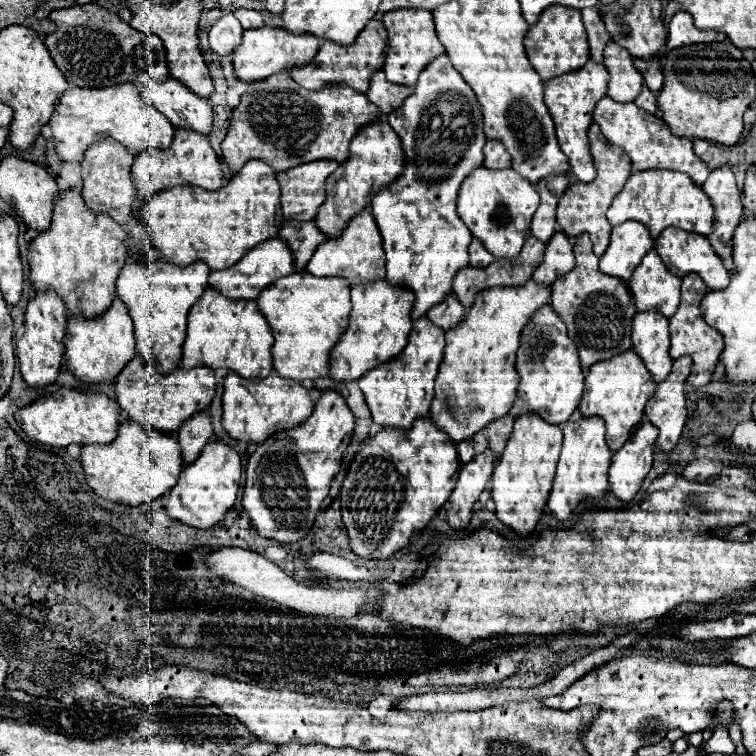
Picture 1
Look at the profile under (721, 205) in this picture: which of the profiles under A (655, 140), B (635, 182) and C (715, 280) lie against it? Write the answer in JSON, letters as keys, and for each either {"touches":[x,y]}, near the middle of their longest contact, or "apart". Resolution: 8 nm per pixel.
{"A":{"touches":[707,177]},"B":{"touches":[711,205]},"C":{"touches":[713,249]}}

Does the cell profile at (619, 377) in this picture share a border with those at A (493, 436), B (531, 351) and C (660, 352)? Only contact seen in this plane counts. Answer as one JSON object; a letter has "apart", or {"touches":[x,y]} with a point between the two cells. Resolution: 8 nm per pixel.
{"A":"apart","B":{"touches":[583,390]},"C":{"touches":[645,365]}}

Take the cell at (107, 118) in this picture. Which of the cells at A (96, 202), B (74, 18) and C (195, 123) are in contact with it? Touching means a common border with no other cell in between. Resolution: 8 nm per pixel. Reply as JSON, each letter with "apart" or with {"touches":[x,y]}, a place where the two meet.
{"A":{"touches":[110,138]},"B":{"touches":[105,86]},"C":{"touches":[154,106]}}

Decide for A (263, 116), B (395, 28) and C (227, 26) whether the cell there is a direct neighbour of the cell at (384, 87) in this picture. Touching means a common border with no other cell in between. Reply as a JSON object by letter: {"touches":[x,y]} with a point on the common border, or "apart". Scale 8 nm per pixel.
{"A":{"touches":[373,103]},"B":{"touches":[393,82]},"C":"apart"}

